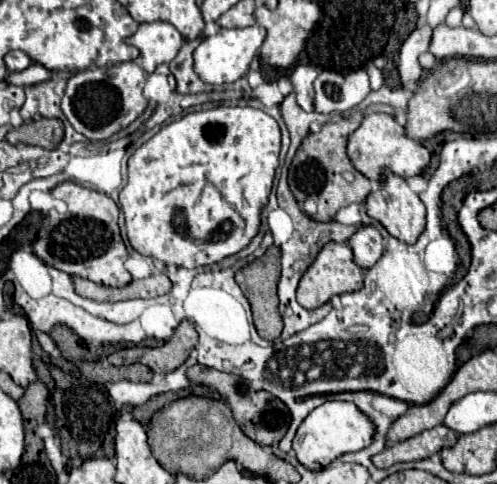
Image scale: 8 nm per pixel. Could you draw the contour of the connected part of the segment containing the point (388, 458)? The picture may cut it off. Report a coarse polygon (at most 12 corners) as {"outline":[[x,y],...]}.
{"outline":[[440,424],[372,456],[378,468],[430,458],[456,444]]}

